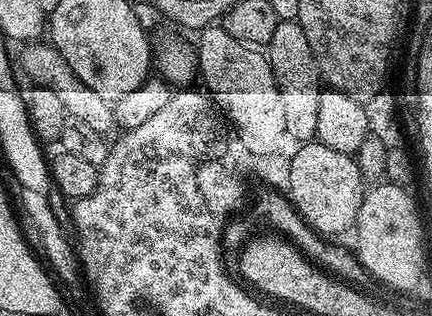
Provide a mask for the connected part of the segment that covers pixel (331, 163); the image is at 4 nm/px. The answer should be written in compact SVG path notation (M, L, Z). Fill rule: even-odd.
M316 141L302 143L296 150L297 152L293 151L288 156L289 202L318 235L341 237L337 235L343 234L348 227L350 230L356 224L359 205L363 205L363 197L367 190L366 181L359 173L356 158L347 153L339 153L339 149L331 149Z

